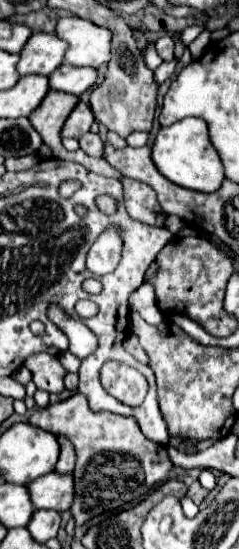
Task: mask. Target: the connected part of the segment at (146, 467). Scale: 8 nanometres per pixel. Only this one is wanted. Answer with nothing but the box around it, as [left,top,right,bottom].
[29,394,173,526]

